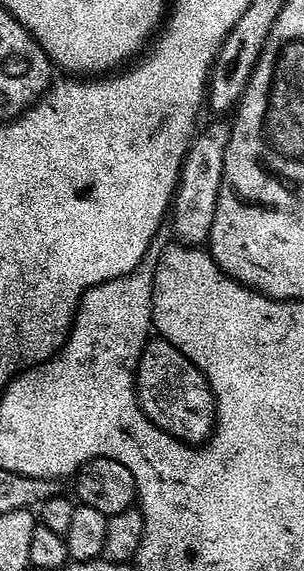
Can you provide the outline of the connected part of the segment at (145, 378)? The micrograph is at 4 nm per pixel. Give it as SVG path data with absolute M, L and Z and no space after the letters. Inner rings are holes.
M162 339L148 340L137 370L137 392L143 413L161 432L192 447L210 442L215 432L215 396L203 372L177 347Z

